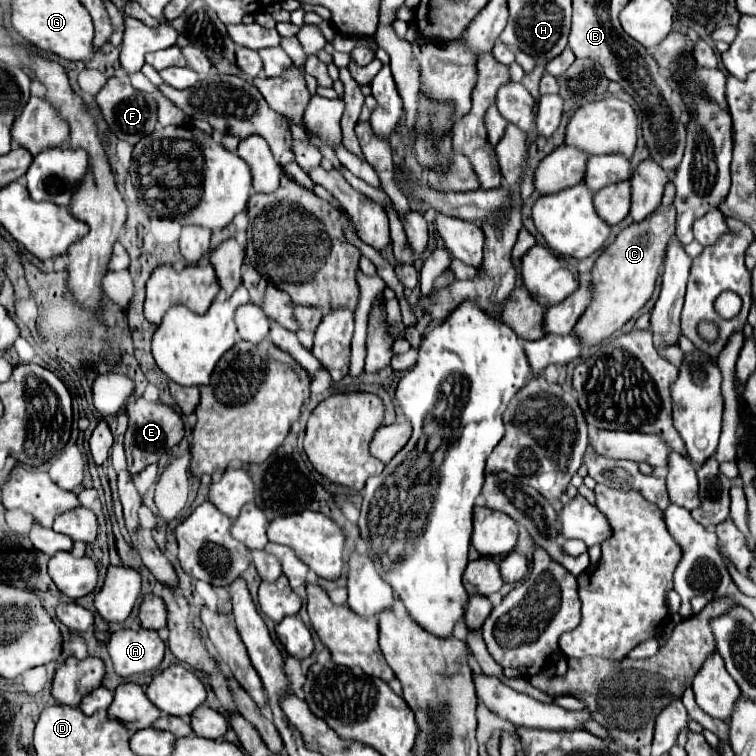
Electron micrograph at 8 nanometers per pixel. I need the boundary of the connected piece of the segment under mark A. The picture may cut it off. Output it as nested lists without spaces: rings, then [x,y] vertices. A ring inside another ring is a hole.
[[[118,629],[112,633],[106,647],[114,663],[114,671],[120,677],[154,671],[166,651],[164,641],[150,629]]]

